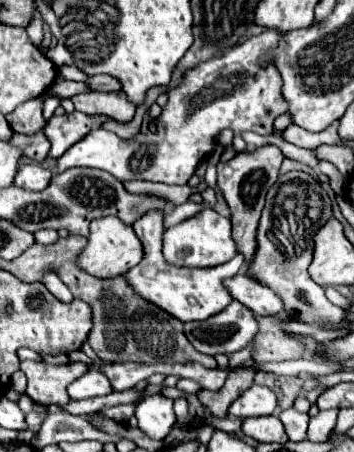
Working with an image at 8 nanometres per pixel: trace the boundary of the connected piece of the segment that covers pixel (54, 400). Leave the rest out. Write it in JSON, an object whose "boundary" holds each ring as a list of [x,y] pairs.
{"boundary":[[[21,361],[21,371],[27,375],[27,395],[39,405],[67,405],[71,401],[67,385],[87,373],[85,363],[49,365],[37,361]]]}

